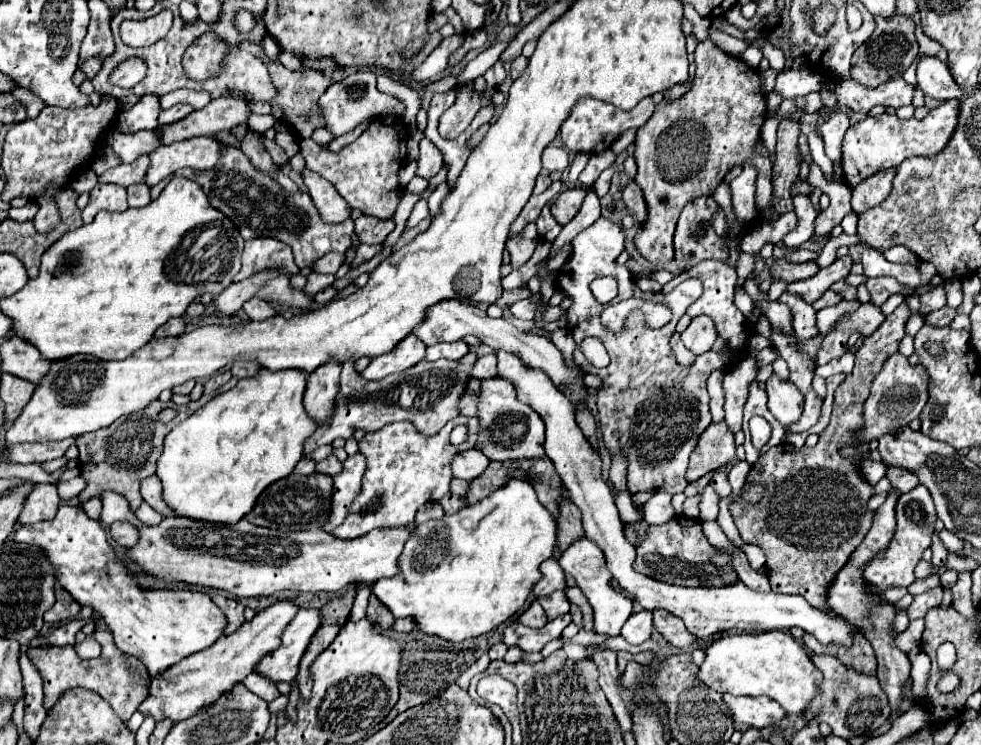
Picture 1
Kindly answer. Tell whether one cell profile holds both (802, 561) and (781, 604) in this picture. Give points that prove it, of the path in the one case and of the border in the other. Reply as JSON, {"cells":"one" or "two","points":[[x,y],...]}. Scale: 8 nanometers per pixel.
{"cells":"two","points":[[771,590],[778,593],[801,595],[808,603],[812,604],[812,607],[820,608],[822,611],[830,613]]}

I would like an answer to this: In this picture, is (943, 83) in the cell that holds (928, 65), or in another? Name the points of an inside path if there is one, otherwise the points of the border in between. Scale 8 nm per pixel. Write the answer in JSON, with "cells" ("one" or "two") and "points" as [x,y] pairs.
{"cells":"one","points":[[939,73]]}

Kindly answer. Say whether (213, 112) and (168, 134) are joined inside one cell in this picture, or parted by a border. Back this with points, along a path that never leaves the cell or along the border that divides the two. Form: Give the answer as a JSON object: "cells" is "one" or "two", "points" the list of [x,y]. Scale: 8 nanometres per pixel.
{"cells":"one","points":[[182,133]]}

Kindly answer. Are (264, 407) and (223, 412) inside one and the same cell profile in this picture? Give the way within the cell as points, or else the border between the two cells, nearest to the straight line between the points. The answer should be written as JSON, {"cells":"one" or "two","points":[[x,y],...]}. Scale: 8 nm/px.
{"cells":"one","points":[[244,416]]}

